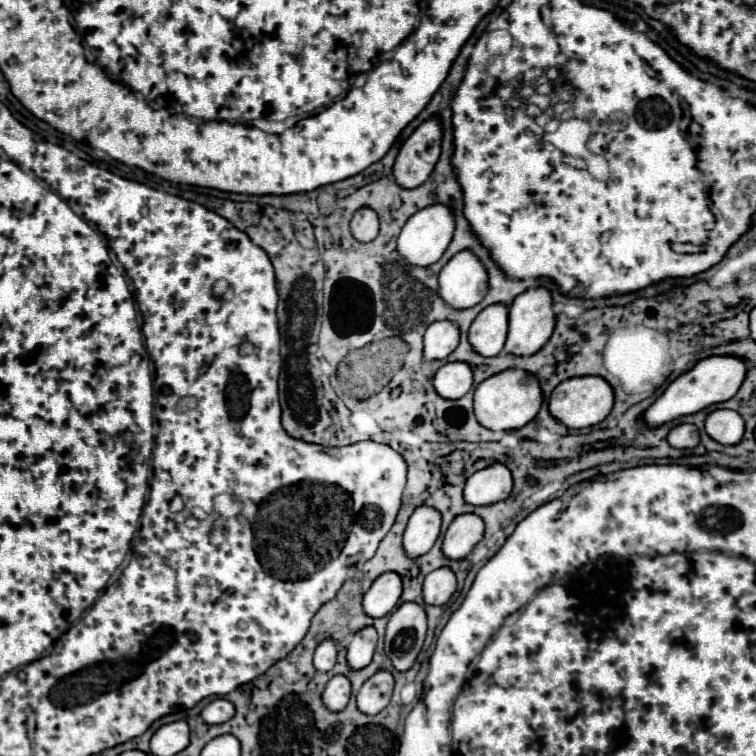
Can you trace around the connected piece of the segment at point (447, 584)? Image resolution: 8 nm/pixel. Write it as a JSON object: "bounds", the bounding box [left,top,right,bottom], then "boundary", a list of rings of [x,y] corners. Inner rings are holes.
{"bounds":[424,566,456,604],"boundary":[[[442,566],[432,570],[424,580],[424,600],[428,604],[446,604],[456,592],[456,574],[452,568]]]}

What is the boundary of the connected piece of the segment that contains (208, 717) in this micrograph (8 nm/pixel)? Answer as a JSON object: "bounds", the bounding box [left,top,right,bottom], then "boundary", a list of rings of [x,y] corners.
{"bounds":[202,698,234,724],"boundary":[[[218,698],[218,700],[212,700],[204,710],[202,710],[202,718],[206,724],[222,724],[226,720],[230,720],[234,716],[234,704],[224,700],[224,698]]]}

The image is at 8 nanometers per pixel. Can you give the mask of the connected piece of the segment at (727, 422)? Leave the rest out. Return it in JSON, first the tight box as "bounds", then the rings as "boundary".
{"bounds":[706,410,744,444],"boundary":[[[714,410],[706,418],[706,432],[720,444],[738,444],[744,436],[744,420],[734,410]]]}

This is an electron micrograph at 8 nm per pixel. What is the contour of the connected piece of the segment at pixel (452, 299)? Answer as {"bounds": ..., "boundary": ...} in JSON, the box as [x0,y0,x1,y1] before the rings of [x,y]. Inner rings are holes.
{"bounds":[438,250,488,308],"boundary":[[[462,250],[450,258],[442,268],[438,282],[438,294],[454,308],[470,308],[478,304],[488,290],[486,266],[482,266],[480,258],[470,254],[470,250]]]}

